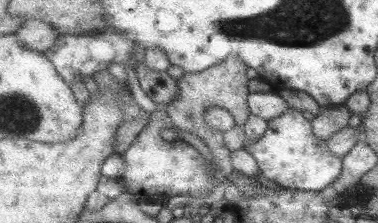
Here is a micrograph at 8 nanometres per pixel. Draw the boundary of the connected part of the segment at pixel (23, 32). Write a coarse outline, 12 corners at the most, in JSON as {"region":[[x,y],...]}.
{"region":[[26,19],[17,31],[29,49],[49,51],[61,34],[52,23]]}

